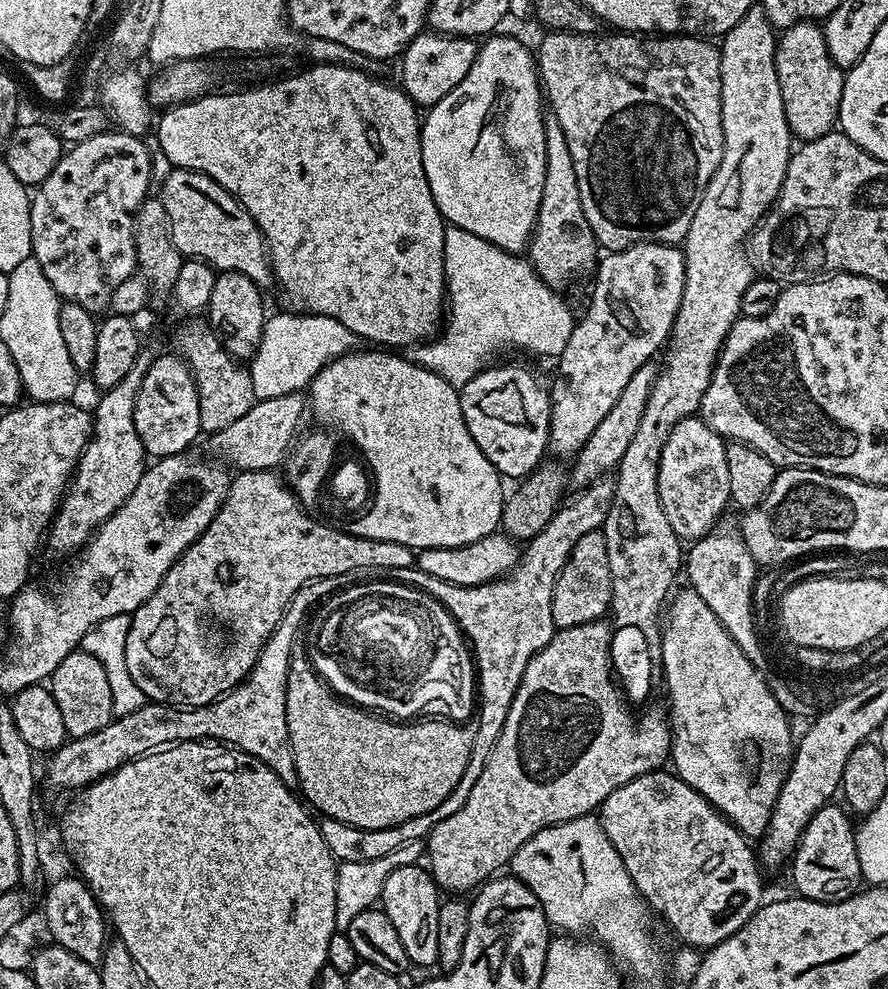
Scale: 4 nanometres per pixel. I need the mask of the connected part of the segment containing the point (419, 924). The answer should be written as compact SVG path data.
M419 863L402 866L386 878L386 886L382 897L384 913L394 922L394 930L398 930L398 938L402 938L402 946L406 946L406 954L413 965L436 964L438 958L438 910L442 899L441 889L432 879L431 871Z

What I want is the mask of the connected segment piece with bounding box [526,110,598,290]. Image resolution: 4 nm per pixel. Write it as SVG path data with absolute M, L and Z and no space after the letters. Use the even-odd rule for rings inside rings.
M551 110L544 113L546 134L546 178L542 186L540 213L536 219L536 231L526 249L532 268L552 288L565 290L579 276L593 271L598 263L596 236L590 230L590 222L582 210L582 198L578 194L578 174L574 174L574 158L570 158L570 146L566 146L566 134L558 126L558 118Z

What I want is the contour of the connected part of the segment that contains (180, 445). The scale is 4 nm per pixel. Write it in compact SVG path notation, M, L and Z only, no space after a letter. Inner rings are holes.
M157 355L150 370L146 370L146 378L138 386L138 398L134 398L134 430L138 430L144 451L152 458L187 453L191 449L188 447L202 436L196 383L179 356Z

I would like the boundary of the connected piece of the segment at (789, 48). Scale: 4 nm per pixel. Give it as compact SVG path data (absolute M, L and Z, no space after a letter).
M803 20L783 29L776 41L776 69L778 90L782 90L786 122L793 137L800 142L817 140L833 131L840 119L846 72L830 58L823 27L811 20Z

